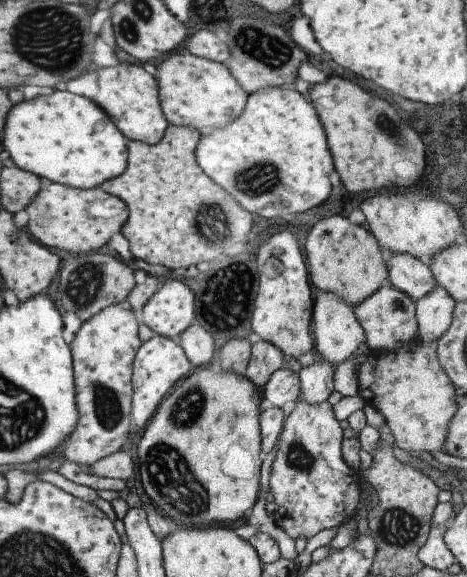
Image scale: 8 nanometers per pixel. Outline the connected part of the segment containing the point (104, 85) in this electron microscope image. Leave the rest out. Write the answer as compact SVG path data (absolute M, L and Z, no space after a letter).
M140 64L123 65L95 69L97 74L97 89L94 104L98 105L112 119L115 127L130 141L140 141L155 145L167 130L167 122L159 105L157 95L157 80Z

